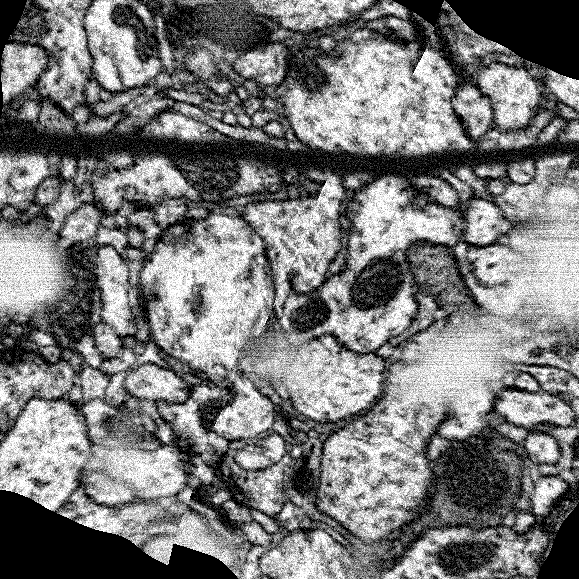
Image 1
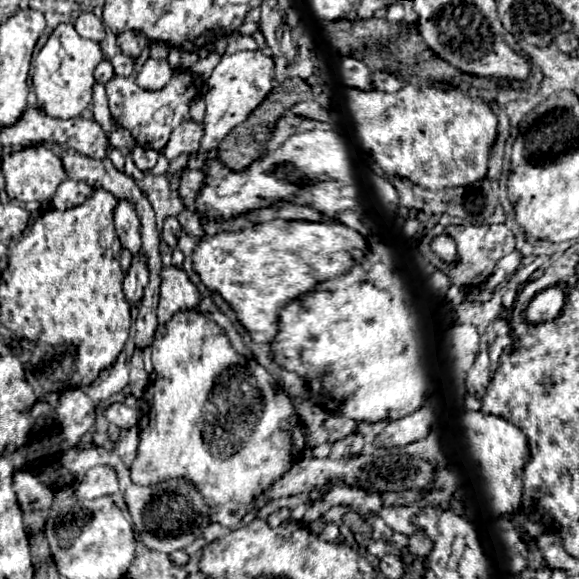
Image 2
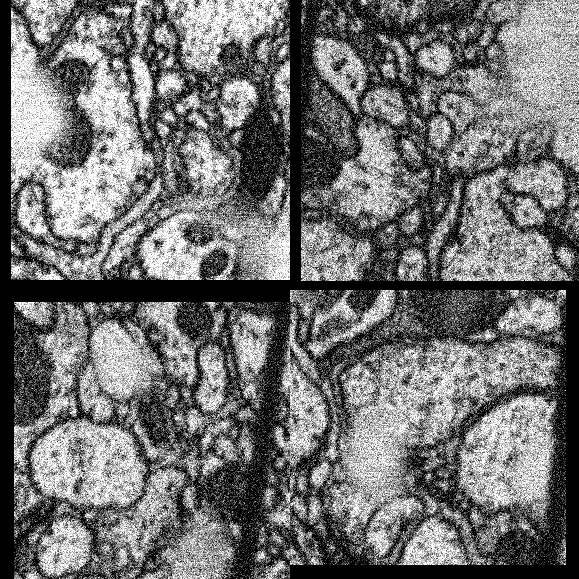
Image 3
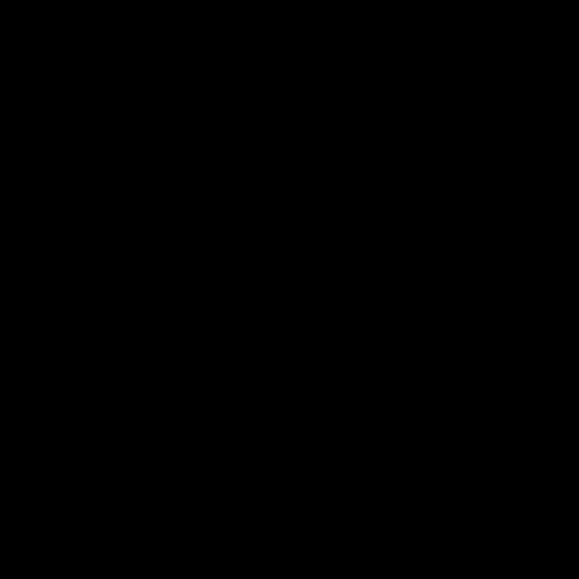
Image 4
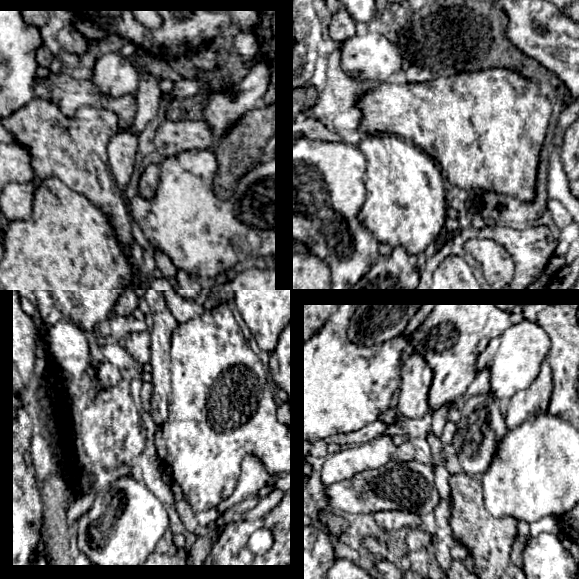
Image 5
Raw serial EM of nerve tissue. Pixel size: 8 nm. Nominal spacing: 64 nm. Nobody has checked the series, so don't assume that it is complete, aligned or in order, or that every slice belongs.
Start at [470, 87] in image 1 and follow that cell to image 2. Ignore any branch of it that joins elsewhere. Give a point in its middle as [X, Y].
[70, 194]

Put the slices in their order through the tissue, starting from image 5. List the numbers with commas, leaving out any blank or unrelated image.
5, 3, 1, 2

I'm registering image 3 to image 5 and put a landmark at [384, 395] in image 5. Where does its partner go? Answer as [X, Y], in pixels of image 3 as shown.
[246, 375]

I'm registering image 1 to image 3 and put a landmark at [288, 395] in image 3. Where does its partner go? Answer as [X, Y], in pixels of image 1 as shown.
[195, 229]

